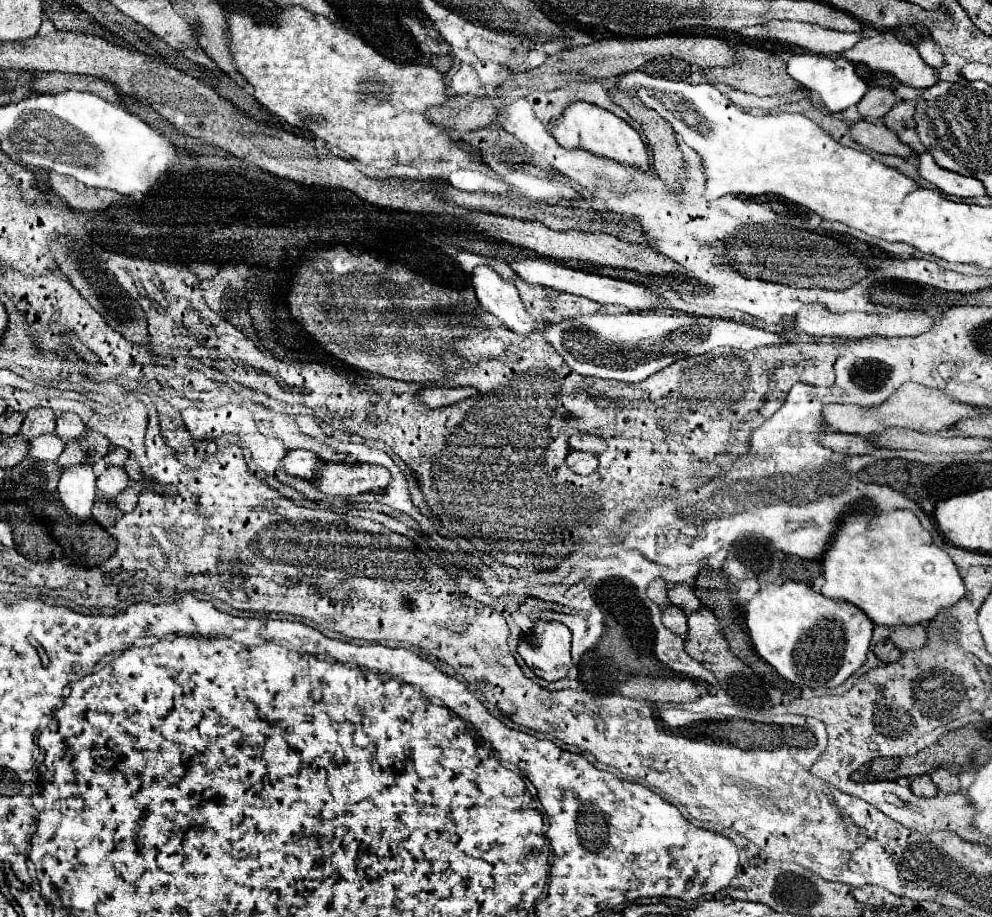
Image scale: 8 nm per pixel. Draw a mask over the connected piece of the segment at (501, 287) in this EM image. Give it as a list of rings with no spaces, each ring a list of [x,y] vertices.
[[[476,266],[472,272],[472,286],[480,306],[496,314],[512,332],[530,334],[534,330],[534,322],[518,302],[516,286],[504,280],[496,270],[490,266]]]

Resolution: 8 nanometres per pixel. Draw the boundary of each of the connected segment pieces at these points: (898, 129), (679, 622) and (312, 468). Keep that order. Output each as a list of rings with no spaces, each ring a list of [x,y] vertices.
[[[898,102],[892,112],[888,112],[888,116],[884,118],[884,126],[888,126],[892,132],[896,132],[900,136],[900,140],[908,146],[912,146],[912,150],[916,154],[926,152],[924,144],[920,142],[918,134],[916,134],[916,122],[914,122],[914,106],[912,102]]]
[[[672,604],[662,612],[662,624],[678,636],[686,634],[686,614]]]
[[[290,450],[286,456],[280,460],[280,466],[286,474],[296,476],[296,478],[312,478],[312,472],[316,472],[318,458],[314,452],[308,450]]]

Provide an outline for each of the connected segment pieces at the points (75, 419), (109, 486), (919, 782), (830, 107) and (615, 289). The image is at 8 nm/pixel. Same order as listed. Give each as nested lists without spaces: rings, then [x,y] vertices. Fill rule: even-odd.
[[[66,412],[58,418],[58,424],[56,424],[56,436],[60,436],[64,442],[70,442],[70,440],[76,440],[84,430],[84,424],[80,420],[80,416],[72,414],[72,412]]]
[[[110,466],[110,468],[106,468],[104,474],[98,476],[96,488],[98,488],[98,494],[102,496],[102,500],[104,500],[104,502],[110,502],[110,500],[114,500],[122,490],[126,490],[128,482],[130,482],[130,478],[128,478],[128,474],[126,474],[122,468]]]
[[[918,776],[918,778],[912,778],[910,790],[916,792],[916,796],[922,796],[922,798],[932,798],[932,796],[938,794],[938,788],[932,784],[930,776]]]
[[[796,54],[788,60],[788,74],[794,80],[798,80],[804,88],[808,88],[816,96],[820,96],[824,102],[824,108],[828,112],[842,112],[848,106],[858,104],[862,100],[862,96],[868,92],[868,86],[856,74],[854,64],[850,60],[844,60],[842,56],[828,58],[822,54]]]
[[[528,258],[528,260],[512,260],[510,268],[518,274],[520,280],[524,280],[526,284],[532,286],[546,286],[552,290],[560,290],[560,292],[570,292],[576,296],[584,296],[590,298],[594,302],[602,302],[602,304],[616,304],[616,306],[624,306],[630,312],[638,312],[638,310],[650,310],[656,308],[662,300],[656,298],[646,286],[642,284],[632,284],[632,282],[624,282],[618,278],[610,278],[610,276],[600,276],[600,274],[592,274],[592,272],[584,272],[584,270],[572,270],[568,266],[562,264],[554,264],[552,260],[540,260],[540,258]]]

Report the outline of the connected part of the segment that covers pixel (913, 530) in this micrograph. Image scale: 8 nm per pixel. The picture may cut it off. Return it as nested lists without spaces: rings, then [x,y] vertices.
[[[892,510],[886,514],[872,514],[872,516],[868,514],[846,516],[834,534],[834,540],[826,550],[822,564],[826,580],[822,594],[826,598],[854,604],[874,624],[888,628],[896,628],[898,624],[900,626],[926,624],[942,608],[958,604],[966,594],[956,564],[952,564],[952,558],[932,542],[932,536],[922,528],[918,518],[910,510]]]

